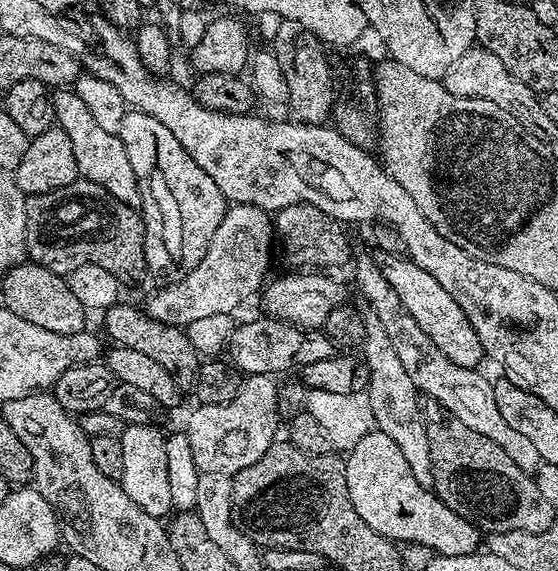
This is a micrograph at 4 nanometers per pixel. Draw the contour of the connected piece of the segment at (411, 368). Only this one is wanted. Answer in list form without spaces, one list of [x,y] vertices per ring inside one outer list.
[[[358,256],[353,261],[353,268],[354,280],[358,283],[363,298],[367,300],[368,308],[375,312],[377,318],[380,318],[380,323],[384,326],[393,349],[400,357],[400,363],[404,365],[408,378],[412,378],[412,382],[418,387],[419,393],[423,397],[436,401],[456,418],[460,418],[460,422],[476,430],[476,434],[484,434],[484,438],[492,438],[492,442],[500,445],[504,454],[508,454],[508,458],[512,458],[512,462],[516,462],[520,470],[531,474],[537,472],[539,464],[542,463],[540,454],[536,454],[536,446],[532,446],[529,438],[524,438],[524,434],[518,433],[513,426],[508,426],[508,421],[501,416],[500,410],[496,410],[491,377],[481,376],[478,368],[456,366],[456,362],[444,358],[444,354],[436,350],[436,342],[432,342],[432,338],[428,338],[428,334],[420,330],[416,318],[412,318],[408,310],[404,310],[404,302],[400,302],[396,290],[388,286],[388,278],[384,278],[382,265],[377,259]]]

